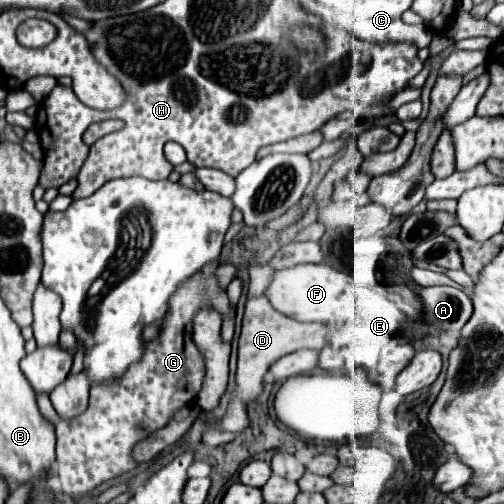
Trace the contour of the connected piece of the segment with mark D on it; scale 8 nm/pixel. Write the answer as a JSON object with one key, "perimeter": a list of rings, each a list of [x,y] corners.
{"perimeter":[[[260,296],[252,298],[246,302],[246,312],[242,320],[242,334],[238,340],[238,370],[236,370],[236,394],[228,406],[228,412],[218,420],[220,430],[230,430],[230,432],[242,432],[248,426],[248,414],[246,414],[246,404],[256,400],[256,396],[262,392],[262,376],[268,372],[272,362],[276,362],[280,356],[286,356],[290,352],[310,348],[310,350],[322,350],[325,346],[338,349],[338,346],[330,344],[330,334],[336,332],[336,327],[320,322],[298,322],[292,320],[280,312],[276,312],[270,302]]]}

